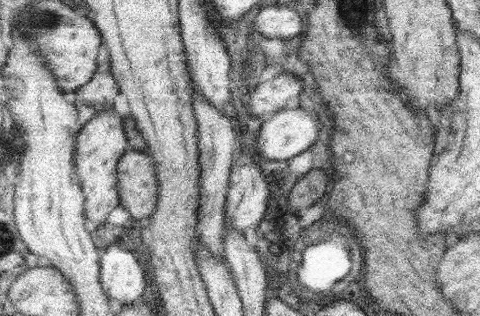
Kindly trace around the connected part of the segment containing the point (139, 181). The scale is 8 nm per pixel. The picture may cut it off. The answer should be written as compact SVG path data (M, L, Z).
M125 151L115 167L118 204L130 214L131 224L142 224L156 201L155 165L144 151Z

